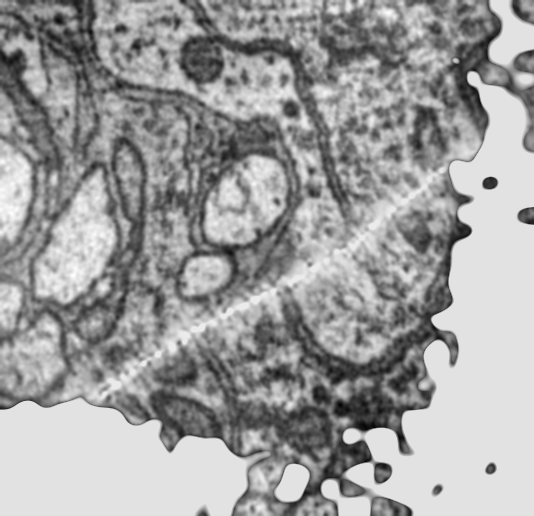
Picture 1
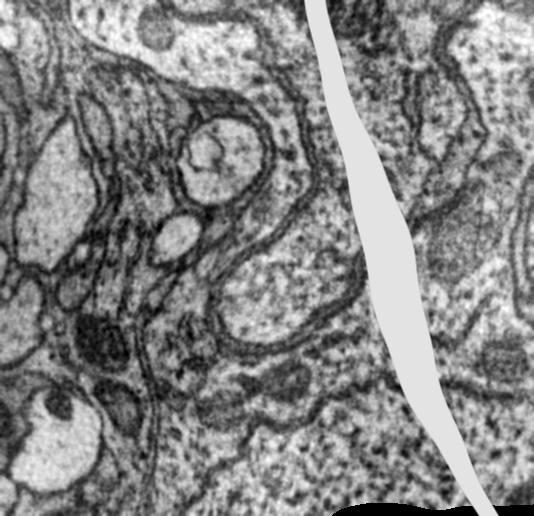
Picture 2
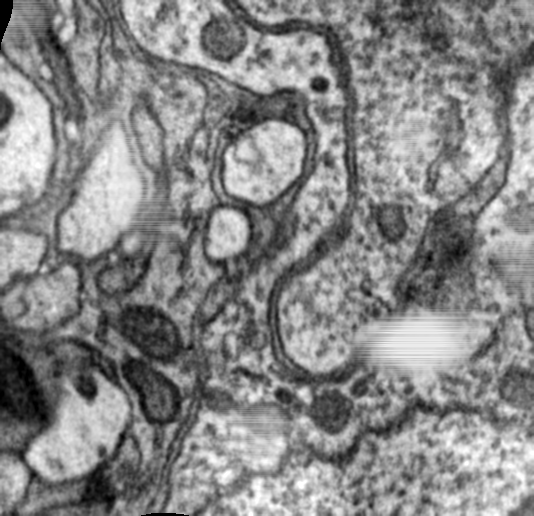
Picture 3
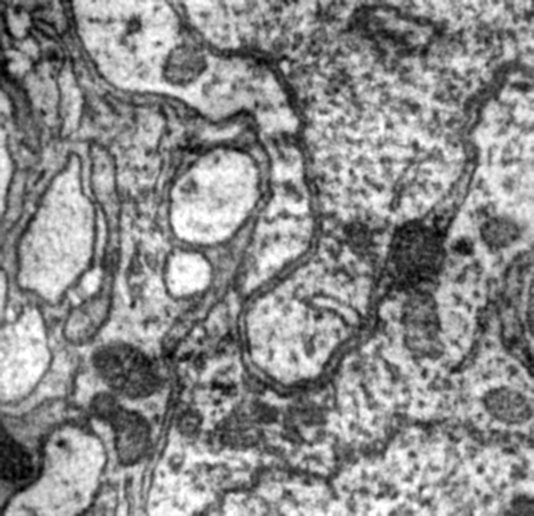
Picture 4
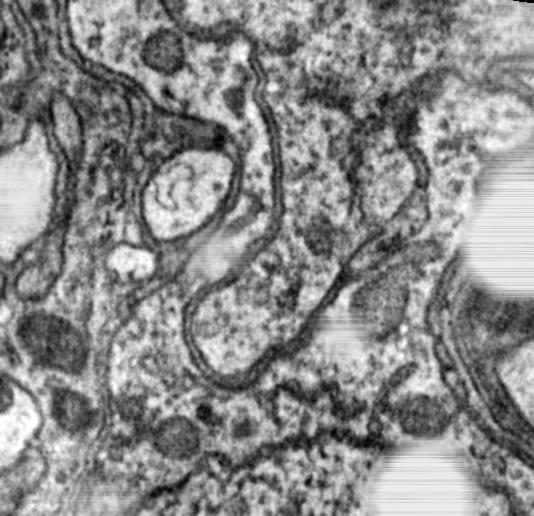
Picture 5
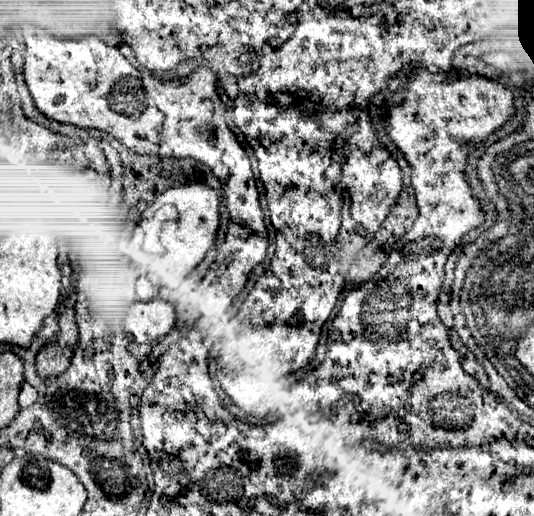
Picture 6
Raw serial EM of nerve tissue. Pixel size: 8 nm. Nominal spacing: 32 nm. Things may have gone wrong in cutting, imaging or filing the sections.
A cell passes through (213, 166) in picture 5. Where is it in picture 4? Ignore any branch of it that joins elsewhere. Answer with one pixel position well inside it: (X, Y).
(210, 200)

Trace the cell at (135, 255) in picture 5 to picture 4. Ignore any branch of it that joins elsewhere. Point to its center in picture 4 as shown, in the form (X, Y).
(189, 274)

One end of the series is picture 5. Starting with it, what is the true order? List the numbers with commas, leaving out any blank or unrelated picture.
5, 6, 2, 1, 3, 4

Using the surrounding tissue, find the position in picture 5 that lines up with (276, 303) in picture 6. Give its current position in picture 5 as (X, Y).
(272, 281)

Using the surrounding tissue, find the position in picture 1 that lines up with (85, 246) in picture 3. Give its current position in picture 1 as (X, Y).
(61, 295)

